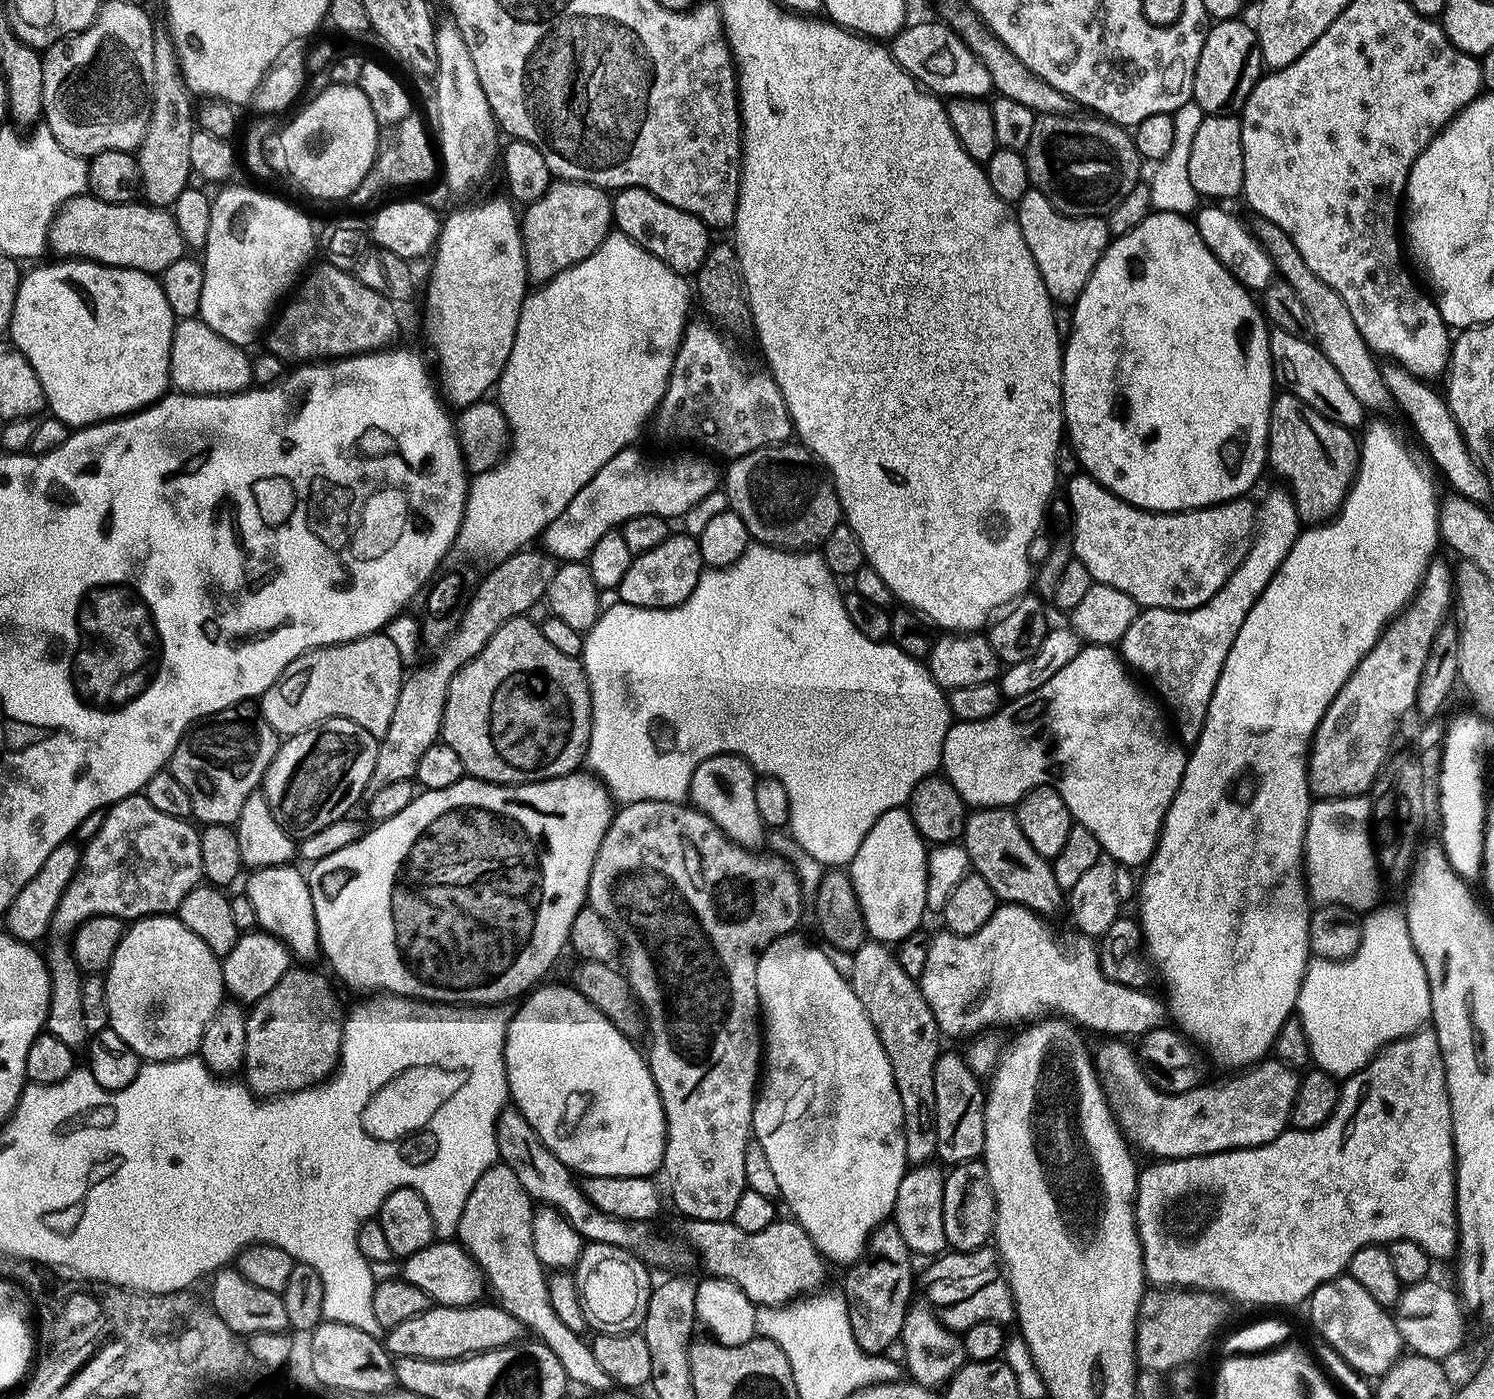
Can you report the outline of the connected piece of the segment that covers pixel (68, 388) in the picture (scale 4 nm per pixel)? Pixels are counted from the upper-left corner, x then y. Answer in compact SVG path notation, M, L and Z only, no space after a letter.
M57 259L56 264L44 264L33 272L23 273L20 289L14 302L12 323L10 325L10 340L18 351L24 355L26 362L34 366L34 374L38 374L38 382L42 382L44 403L47 411L68 425L69 429L87 428L90 424L98 424L102 420L116 420L120 416L129 416L142 408L149 408L157 400L162 399L169 391L170 381L170 346L172 345L172 330L178 320L173 316L170 305L166 303L166 294L162 294L162 286L155 275L130 270L129 268L111 268L105 264L96 264L92 260Z

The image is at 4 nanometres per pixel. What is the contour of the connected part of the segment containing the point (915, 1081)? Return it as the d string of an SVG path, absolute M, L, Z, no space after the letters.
M867 939L863 946L858 951L851 953L850 960L852 960L852 976L850 972L850 983L854 994L858 994L858 1002L862 1002L862 1010L866 1010L866 1014L870 1018L870 1022L874 1026L874 1030L878 1034L878 1038L882 1042L882 1046L886 1050L886 1058L890 1058L890 1070L894 1074L894 1082L898 1090L898 1098L902 1102L902 1110L904 1111L904 1137L906 1138L906 1154L908 1155L908 1164L915 1166L918 1164L929 1163L936 1156L936 1111L934 1110L934 1066L936 1060L942 1051L942 1033L940 1027L936 1024L934 1014L930 1010L930 1006L926 1002L926 998L922 998L922 990L918 980L906 974L905 970L899 964L897 953L893 951L887 943L880 943L879 940Z

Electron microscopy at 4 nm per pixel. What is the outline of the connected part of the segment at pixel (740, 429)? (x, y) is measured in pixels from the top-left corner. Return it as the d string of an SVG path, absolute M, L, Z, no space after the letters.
M693 319L685 327L684 336L676 348L668 385L654 417L657 434L668 440L693 440L727 458L745 456L759 448L770 448L774 444L791 441L794 436L792 419L776 381L767 371L755 372L748 367L747 362L728 345L724 337L727 335L715 323L699 319Z

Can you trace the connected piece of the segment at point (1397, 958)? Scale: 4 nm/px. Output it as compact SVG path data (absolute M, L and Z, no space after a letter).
M1403 907L1376 908L1362 920L1362 942L1358 950L1345 960L1312 958L1302 978L1296 999L1296 1012L1309 1040L1311 1063L1337 1078L1347 1078L1366 1067L1373 1056L1393 1040L1419 1032L1430 1020L1430 986L1426 970L1412 948Z

